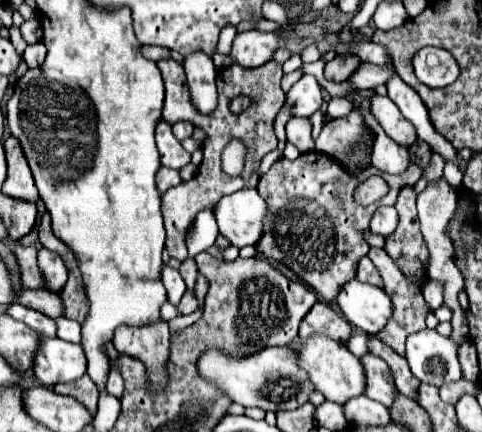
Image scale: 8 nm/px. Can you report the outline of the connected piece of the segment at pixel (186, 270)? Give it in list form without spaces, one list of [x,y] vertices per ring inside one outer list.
[[[185,259],[181,263],[181,267],[179,267],[179,273],[185,279],[187,289],[193,289],[195,287],[195,279],[197,279],[197,265],[195,265],[195,261],[193,259]]]

